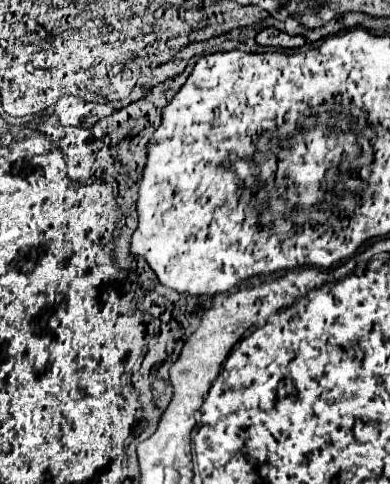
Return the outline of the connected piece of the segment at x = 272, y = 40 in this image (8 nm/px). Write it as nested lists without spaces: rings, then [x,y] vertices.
[[[273,27],[269,29],[263,29],[257,37],[255,37],[257,45],[261,47],[281,47],[281,49],[297,49],[301,45],[305,45],[305,39],[303,37],[293,37],[293,35],[287,35],[287,33],[281,33]]]

